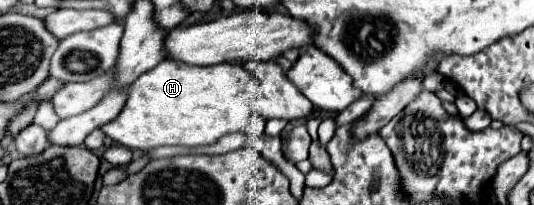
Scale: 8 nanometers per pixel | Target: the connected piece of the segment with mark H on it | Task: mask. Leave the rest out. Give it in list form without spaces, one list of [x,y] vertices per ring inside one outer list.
[[[162,60],[144,72],[130,88],[124,110],[116,120],[104,124],[106,136],[130,150],[152,150],[166,144],[204,146],[218,138],[240,132],[250,114],[250,102],[258,94],[258,80],[244,64],[226,62],[216,66],[188,66],[176,60]]]

